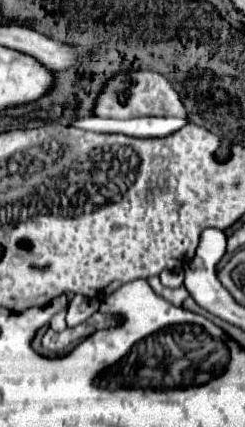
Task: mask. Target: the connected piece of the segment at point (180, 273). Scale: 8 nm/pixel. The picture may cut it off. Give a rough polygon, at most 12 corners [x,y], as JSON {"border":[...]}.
{"border":[[162,270],[160,280],[166,288],[180,288],[184,270]]}

